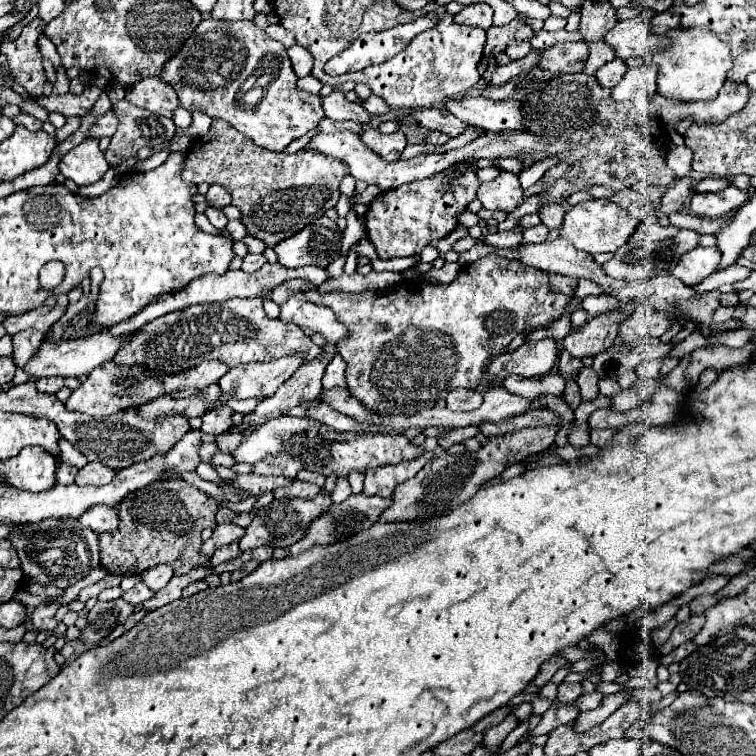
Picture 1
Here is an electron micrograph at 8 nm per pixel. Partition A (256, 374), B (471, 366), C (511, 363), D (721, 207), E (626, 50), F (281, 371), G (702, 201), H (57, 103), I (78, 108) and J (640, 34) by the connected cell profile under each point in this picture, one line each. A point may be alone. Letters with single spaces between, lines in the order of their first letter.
A F
B
C
D G
E J
H I

